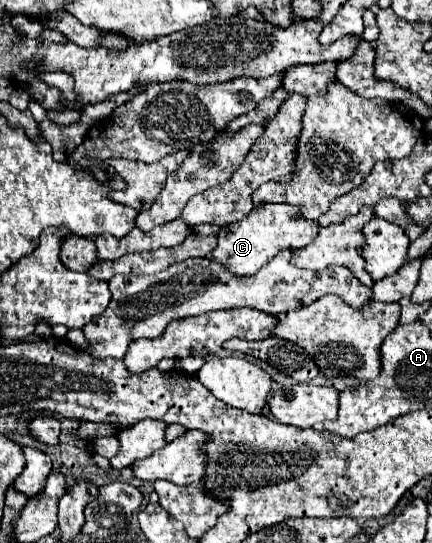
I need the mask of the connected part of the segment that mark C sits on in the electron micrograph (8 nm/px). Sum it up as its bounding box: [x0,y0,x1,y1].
[212,204,320,276]

